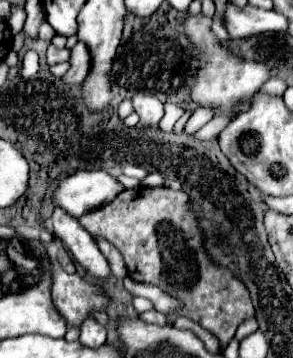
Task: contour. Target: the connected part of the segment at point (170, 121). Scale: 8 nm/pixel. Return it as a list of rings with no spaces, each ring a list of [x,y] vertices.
[[[164,104],[164,118],[160,120],[160,128],[162,130],[172,130],[172,126],[176,124],[176,120],[184,114],[182,106],[176,104]]]

